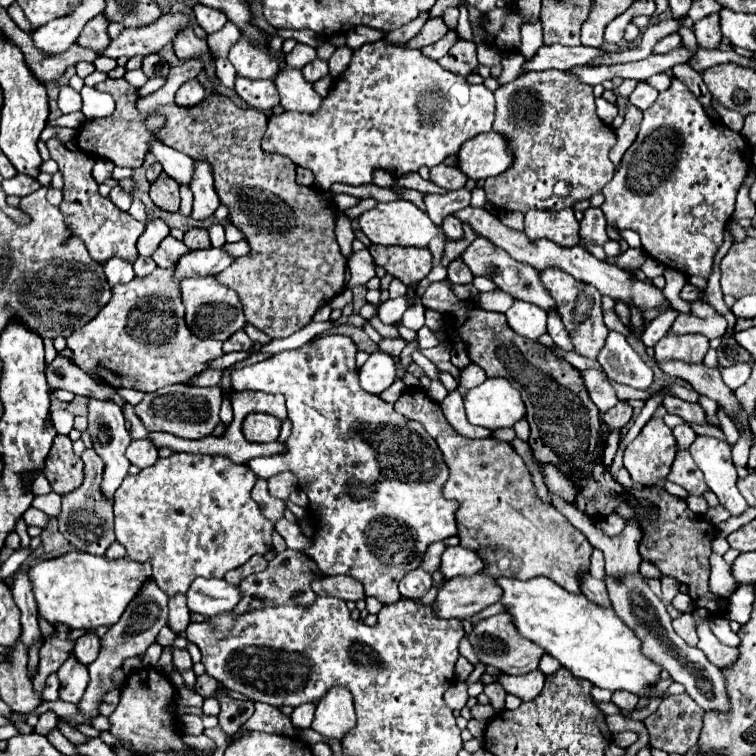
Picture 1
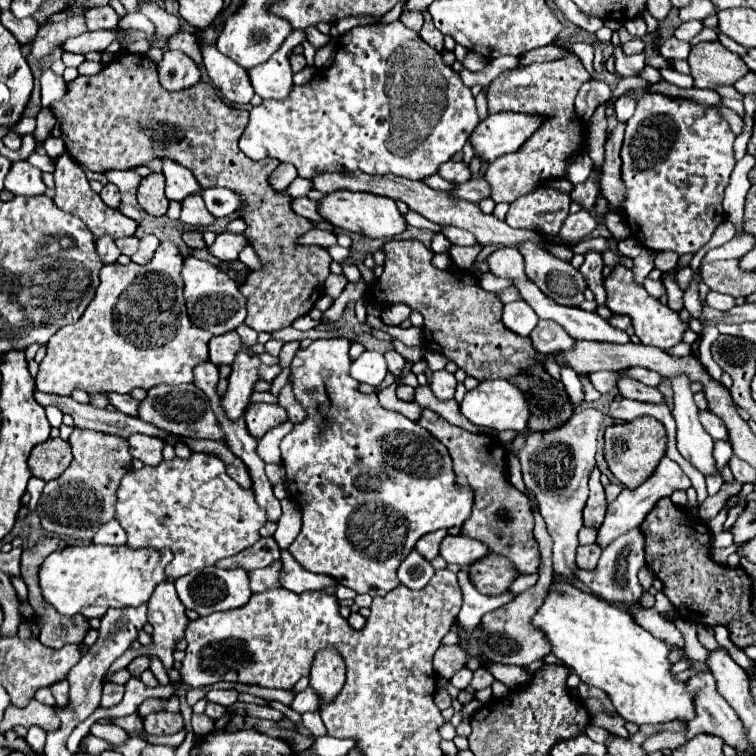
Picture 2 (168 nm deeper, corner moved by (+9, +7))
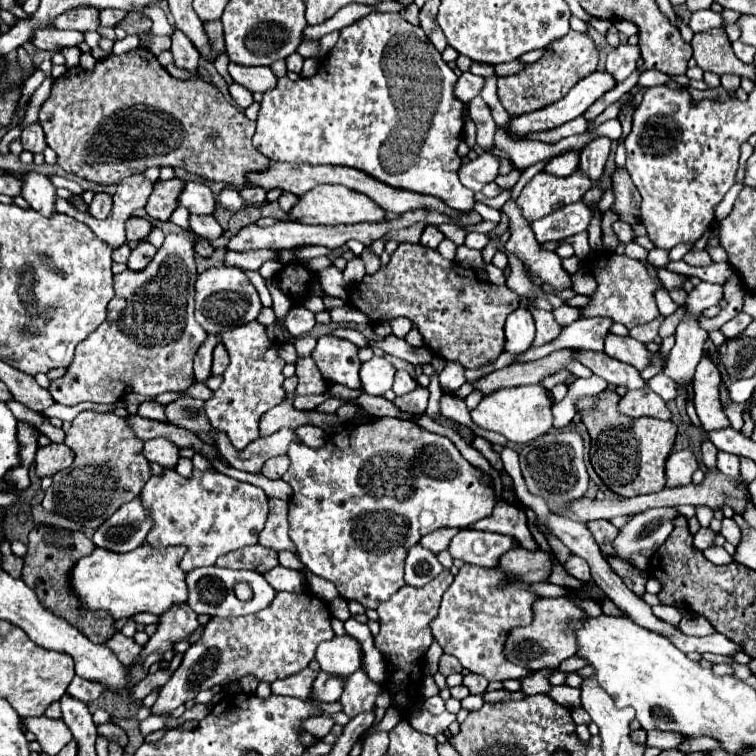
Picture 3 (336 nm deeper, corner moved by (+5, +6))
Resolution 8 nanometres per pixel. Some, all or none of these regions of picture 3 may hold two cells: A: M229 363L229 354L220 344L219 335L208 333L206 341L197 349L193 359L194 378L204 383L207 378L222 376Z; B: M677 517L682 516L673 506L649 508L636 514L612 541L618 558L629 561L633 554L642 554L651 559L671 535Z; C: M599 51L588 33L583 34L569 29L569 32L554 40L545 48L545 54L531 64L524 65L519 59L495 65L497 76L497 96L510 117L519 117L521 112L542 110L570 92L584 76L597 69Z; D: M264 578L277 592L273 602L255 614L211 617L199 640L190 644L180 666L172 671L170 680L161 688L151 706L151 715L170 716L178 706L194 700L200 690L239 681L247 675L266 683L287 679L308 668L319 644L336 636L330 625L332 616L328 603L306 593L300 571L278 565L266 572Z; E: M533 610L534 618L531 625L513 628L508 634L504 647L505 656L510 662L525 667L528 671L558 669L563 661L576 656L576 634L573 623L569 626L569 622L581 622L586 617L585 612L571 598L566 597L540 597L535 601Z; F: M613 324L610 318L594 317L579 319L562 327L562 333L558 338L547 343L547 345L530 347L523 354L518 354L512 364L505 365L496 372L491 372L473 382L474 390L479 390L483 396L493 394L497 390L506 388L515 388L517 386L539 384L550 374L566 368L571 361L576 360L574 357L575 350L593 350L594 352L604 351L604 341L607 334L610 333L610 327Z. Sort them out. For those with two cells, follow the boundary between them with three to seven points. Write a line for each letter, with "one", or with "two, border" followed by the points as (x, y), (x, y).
A: two, border (219, 344), (213, 349), (211, 355), (210, 376)
B: one
C: two, border (523, 64), (522, 68), (515, 73), (498, 77)
D: two, border (277, 592), (282, 590), (305, 593)
E: one
F: two, border (574, 350), (572, 348), (557, 349), (539, 359), (514, 363)

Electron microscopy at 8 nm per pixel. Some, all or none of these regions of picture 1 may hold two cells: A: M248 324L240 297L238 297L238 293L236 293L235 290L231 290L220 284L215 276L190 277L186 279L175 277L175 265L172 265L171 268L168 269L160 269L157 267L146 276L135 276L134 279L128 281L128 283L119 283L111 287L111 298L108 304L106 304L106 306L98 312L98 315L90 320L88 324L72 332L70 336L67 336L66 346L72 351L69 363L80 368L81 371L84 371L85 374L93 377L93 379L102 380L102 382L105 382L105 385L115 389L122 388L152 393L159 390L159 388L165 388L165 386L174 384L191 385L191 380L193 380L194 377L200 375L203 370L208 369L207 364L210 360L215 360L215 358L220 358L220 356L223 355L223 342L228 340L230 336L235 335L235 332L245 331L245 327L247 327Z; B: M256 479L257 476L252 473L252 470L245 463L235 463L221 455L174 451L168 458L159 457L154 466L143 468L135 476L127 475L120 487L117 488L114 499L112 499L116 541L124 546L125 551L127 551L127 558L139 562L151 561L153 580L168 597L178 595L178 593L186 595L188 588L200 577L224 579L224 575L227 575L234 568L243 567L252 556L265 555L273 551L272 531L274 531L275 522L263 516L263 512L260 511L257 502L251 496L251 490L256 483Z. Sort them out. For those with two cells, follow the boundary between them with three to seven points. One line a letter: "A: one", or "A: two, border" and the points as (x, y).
A: two, border (182, 279), (180, 295), (185, 324), (202, 339), (216, 339), (222, 343)
B: one

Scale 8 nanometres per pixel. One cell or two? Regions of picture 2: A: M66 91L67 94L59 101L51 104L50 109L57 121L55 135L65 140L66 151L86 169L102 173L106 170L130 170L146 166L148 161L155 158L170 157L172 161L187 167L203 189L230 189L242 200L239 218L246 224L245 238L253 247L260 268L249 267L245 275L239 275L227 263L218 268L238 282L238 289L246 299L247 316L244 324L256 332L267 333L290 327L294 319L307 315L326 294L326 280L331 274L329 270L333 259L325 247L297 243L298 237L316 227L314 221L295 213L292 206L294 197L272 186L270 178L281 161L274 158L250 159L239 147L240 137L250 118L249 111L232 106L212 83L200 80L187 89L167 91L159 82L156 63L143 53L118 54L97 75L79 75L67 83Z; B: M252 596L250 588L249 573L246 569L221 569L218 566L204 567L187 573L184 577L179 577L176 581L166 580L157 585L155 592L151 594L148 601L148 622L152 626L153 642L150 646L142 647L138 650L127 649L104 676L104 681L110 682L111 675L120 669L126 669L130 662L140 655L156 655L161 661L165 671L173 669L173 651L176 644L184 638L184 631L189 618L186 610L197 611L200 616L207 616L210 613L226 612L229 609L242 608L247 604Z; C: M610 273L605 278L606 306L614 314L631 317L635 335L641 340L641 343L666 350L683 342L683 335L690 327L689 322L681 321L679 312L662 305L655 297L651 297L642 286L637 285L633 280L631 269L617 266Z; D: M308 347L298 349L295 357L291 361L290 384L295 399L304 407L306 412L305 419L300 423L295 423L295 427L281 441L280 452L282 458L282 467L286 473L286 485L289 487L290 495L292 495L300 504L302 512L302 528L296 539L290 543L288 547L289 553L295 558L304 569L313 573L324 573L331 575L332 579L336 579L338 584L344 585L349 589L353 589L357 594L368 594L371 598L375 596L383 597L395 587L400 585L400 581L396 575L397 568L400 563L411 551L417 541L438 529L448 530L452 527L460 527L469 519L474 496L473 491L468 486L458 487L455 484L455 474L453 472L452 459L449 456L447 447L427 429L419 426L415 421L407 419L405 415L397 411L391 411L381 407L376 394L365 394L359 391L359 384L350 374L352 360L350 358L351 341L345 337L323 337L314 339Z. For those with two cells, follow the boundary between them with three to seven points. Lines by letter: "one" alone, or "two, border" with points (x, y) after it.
A: one
B: two, border (174, 581), (176, 594), (186, 609)
C: one
D: one

